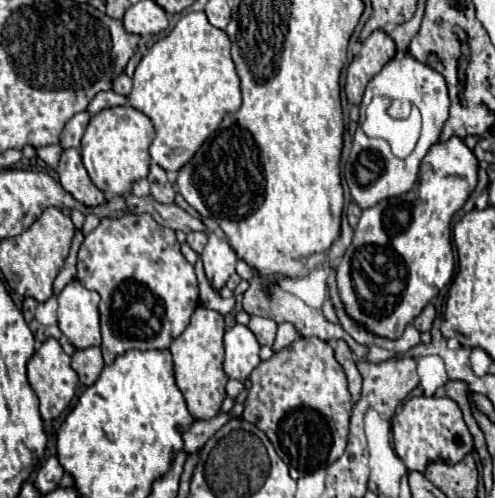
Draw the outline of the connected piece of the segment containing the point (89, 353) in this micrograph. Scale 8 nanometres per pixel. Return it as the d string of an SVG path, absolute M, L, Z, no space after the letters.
M89 347L89 349L79 349L75 351L75 355L71 357L71 367L75 369L79 383L89 387L97 381L101 369L103 369L103 357L101 357L101 349L99 347Z

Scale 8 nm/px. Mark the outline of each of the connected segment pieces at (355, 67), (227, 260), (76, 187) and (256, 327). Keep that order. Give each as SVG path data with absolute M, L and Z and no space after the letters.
M373 31L361 47L361 53L351 61L345 79L345 93L349 103L359 105L363 99L363 91L371 77L375 77L381 67L393 59L395 41L385 31Z
M209 233L209 241L201 253L201 259L205 265L205 275L211 283L211 287L215 287L215 289L223 287L227 283L229 275L235 273L237 255L221 233Z
M71 147L61 153L57 175L59 175L59 183L63 185L63 189L69 191L77 201L81 201L85 205L105 203L105 195L91 183L87 171L83 167L79 149Z
M251 317L247 327L253 331L255 339L259 341L259 345L267 345L271 347L275 341L275 331L277 331L277 323L273 323L273 319L265 319L265 317Z

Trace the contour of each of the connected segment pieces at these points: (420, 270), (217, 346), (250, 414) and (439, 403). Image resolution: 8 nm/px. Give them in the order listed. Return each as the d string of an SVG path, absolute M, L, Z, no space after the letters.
M457 137L435 143L423 157L421 167L431 169L421 173L417 185L411 191L393 199L383 199L375 207L363 211L355 227L353 243L349 245L337 267L337 285L347 313L355 321L365 323L367 329L379 337L401 337L403 329L423 311L423 307L445 285L451 283L455 271L455 259L451 249L451 217L463 207L463 203L477 185L479 161L465 145L465 141Z
M199 305L187 329L173 339L171 353L175 363L175 379L177 387L181 389L187 407L195 419L211 419L219 413L221 401L225 399L225 385L227 377L223 373L223 333L225 333L225 319L221 313Z
M301 337L289 347L275 353L269 361L261 361L261 365L251 373L249 379L251 389L245 399L243 419L255 423L267 433L277 455L289 465L289 473L293 479L309 475L317 469L325 469L345 453L353 403L347 391L347 377L343 373L343 367L337 363L333 347L327 341Z
M413 397L405 403L403 411L393 417L395 451L409 471L425 471L429 463L459 463L473 451L473 437L463 421L459 405L449 397Z

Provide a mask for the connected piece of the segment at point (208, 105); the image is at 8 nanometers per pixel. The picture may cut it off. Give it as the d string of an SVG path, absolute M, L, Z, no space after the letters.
M187 13L169 35L155 41L137 65L129 103L151 119L155 139L149 153L165 171L179 171L221 119L241 107L241 85L229 49L229 37L213 27L205 13Z

